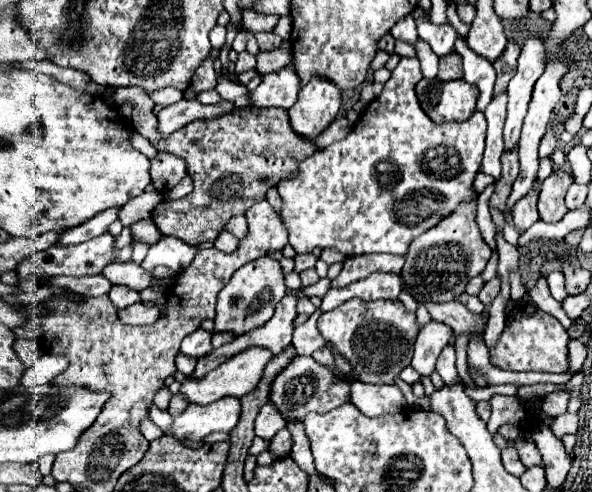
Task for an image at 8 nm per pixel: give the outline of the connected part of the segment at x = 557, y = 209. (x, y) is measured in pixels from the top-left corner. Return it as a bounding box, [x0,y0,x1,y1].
[538,170,572,224]

